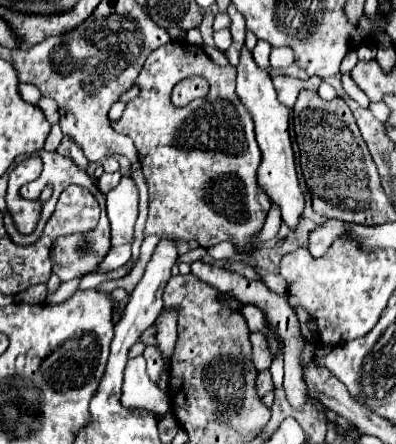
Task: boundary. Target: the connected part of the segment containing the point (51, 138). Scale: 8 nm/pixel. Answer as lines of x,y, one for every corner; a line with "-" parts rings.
59,124
52,126
51,131
45,141
44,149
47,151
56,151
57,147
60,145
63,133

